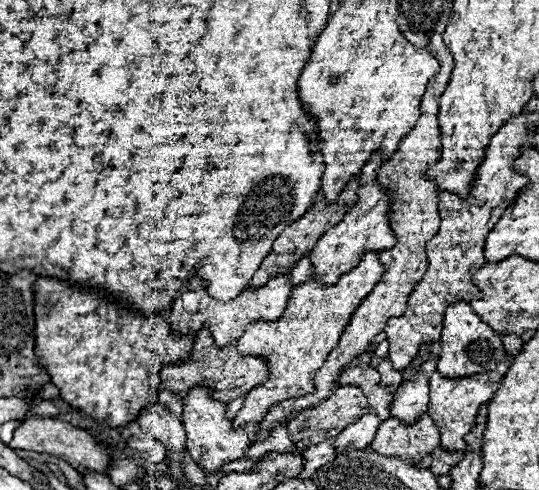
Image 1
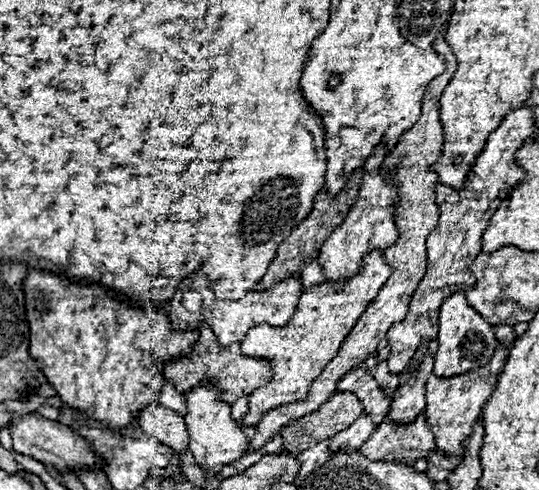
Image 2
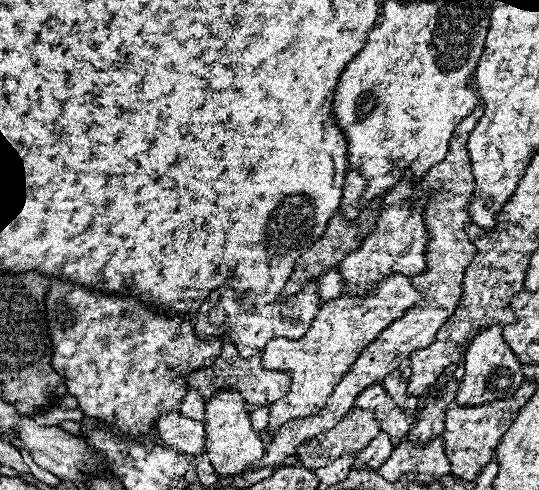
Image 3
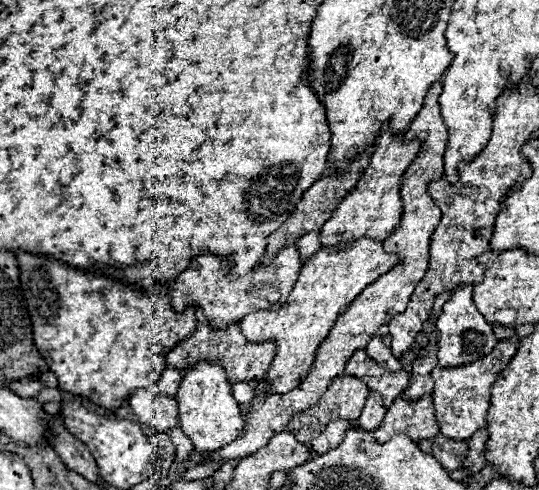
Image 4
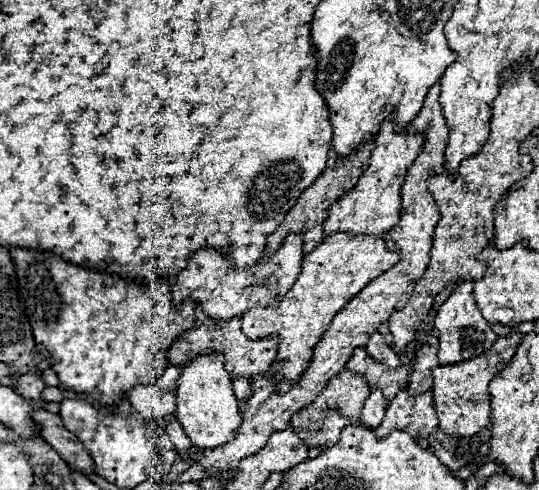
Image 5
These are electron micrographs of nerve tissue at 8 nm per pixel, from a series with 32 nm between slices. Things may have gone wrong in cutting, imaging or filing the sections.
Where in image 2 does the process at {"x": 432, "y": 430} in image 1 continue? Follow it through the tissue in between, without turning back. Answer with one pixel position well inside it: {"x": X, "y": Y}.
{"x": 390, "y": 443}

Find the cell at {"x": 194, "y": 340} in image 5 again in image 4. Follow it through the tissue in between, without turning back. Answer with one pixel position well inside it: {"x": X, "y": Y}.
{"x": 245, "y": 362}

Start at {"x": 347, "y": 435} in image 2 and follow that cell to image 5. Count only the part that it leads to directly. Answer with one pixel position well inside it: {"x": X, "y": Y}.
{"x": 375, "y": 407}

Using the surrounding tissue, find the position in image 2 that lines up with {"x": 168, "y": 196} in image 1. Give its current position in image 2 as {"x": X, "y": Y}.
{"x": 169, "y": 202}

